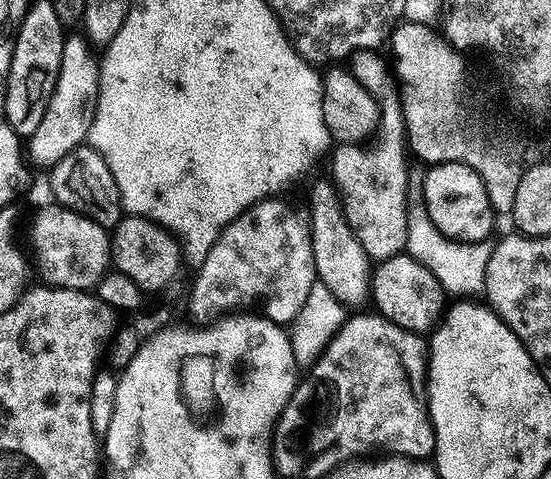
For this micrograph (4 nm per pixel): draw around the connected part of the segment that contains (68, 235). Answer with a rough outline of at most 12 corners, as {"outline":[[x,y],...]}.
{"outline":[[59,203],[32,221],[43,284],[95,290],[109,230]]}

